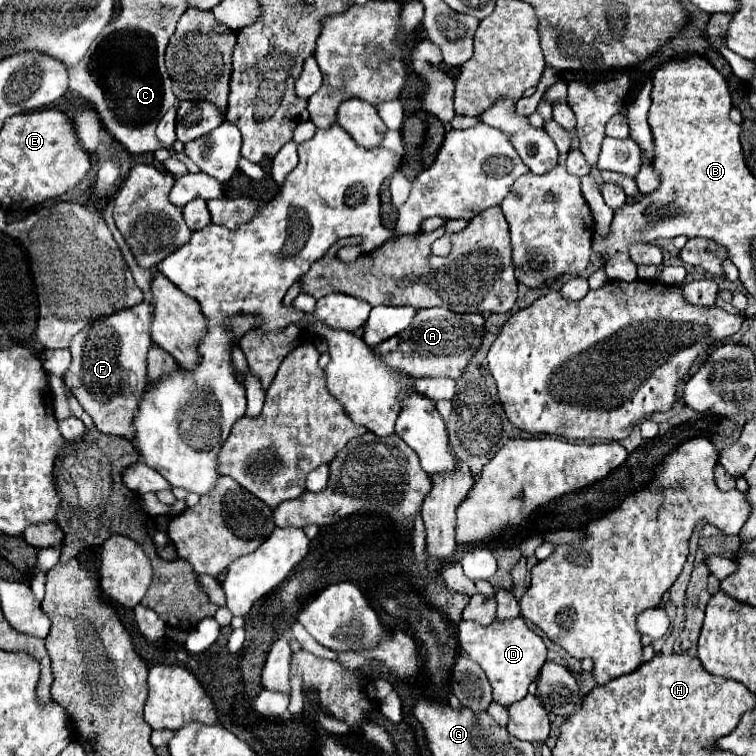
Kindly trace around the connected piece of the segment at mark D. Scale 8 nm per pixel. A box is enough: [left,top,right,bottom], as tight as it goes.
[458,617,546,707]

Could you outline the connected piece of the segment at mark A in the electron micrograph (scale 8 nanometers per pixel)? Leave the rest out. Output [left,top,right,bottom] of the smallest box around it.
[372,309,482,379]

